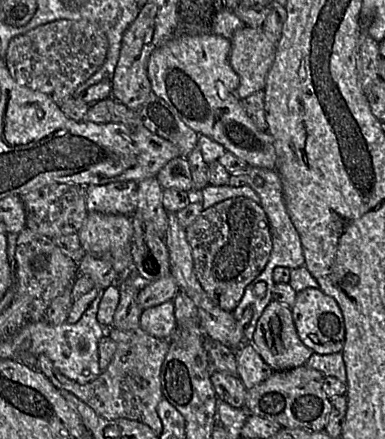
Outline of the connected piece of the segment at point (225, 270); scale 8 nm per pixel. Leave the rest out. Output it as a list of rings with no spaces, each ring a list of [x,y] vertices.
[[[233,197],[204,209],[186,228],[187,240],[192,249],[194,270],[208,297],[223,311],[233,312],[240,303],[245,289],[265,269],[272,251],[269,222],[260,204],[247,197]]]

